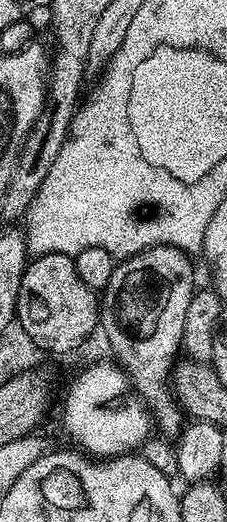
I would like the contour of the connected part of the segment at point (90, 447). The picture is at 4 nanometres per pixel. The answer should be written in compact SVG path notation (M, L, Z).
M107 359L80 370L71 379L66 402L62 405L62 425L81 452L95 459L105 459L141 450L151 436L152 414L147 403L132 391L130 379L121 365Z

